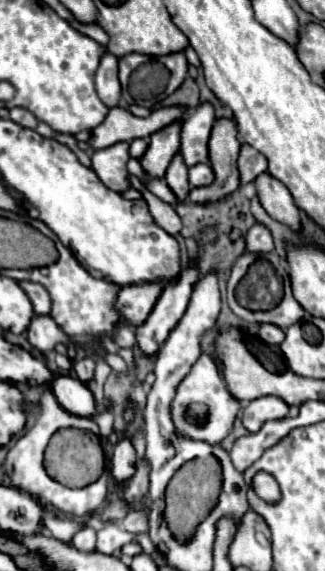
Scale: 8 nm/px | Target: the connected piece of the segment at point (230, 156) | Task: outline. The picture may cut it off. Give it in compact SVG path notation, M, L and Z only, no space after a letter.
M218 118L210 136L210 164L216 180L208 188L192 188L190 202L218 202L240 186L240 172L236 166L240 140L232 118Z

